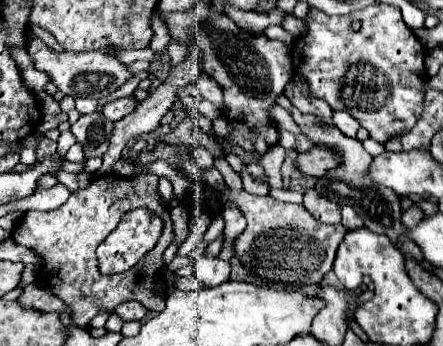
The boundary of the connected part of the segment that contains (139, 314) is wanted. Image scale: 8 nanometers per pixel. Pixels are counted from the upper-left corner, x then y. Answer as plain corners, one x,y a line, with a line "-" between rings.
123,302
113,310
121,320
141,320
147,314
147,308
141,302

